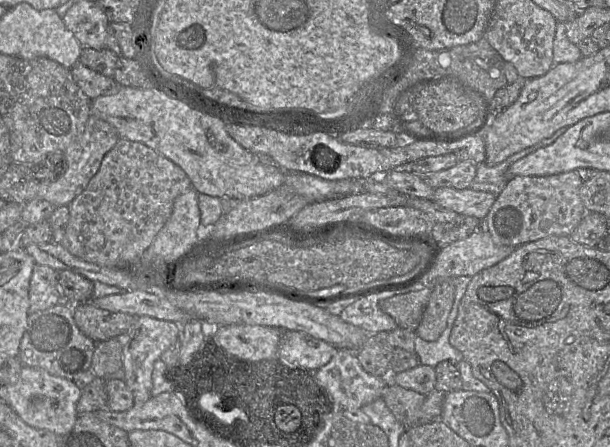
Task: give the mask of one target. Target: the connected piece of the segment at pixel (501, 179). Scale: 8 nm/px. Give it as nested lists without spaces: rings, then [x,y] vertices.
[[[567,128],[559,129],[551,137],[546,138],[531,147],[528,147],[522,151],[519,151],[519,152],[509,156],[507,159],[505,159],[503,162],[501,162],[497,165],[489,166],[485,162],[477,163],[477,172],[476,172],[474,181],[482,182],[482,183],[492,183],[492,184],[496,184],[496,185],[505,186],[508,182],[507,171],[513,163],[515,163],[516,161],[522,159],[523,157],[527,156],[527,155],[535,152],[536,150],[538,150],[542,147],[551,145],[566,130],[567,130]]]

